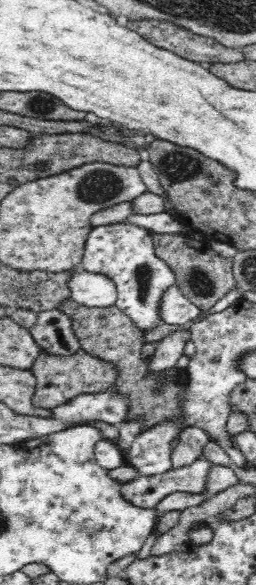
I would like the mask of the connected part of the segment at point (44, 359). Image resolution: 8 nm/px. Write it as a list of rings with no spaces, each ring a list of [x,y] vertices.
[[[82,349],[80,350],[78,354],[69,357],[56,357],[41,353],[39,359],[31,366],[37,381],[36,393],[32,397],[32,402],[36,406],[52,409],[81,393],[108,391],[116,375],[113,365],[104,363],[86,354]]]

